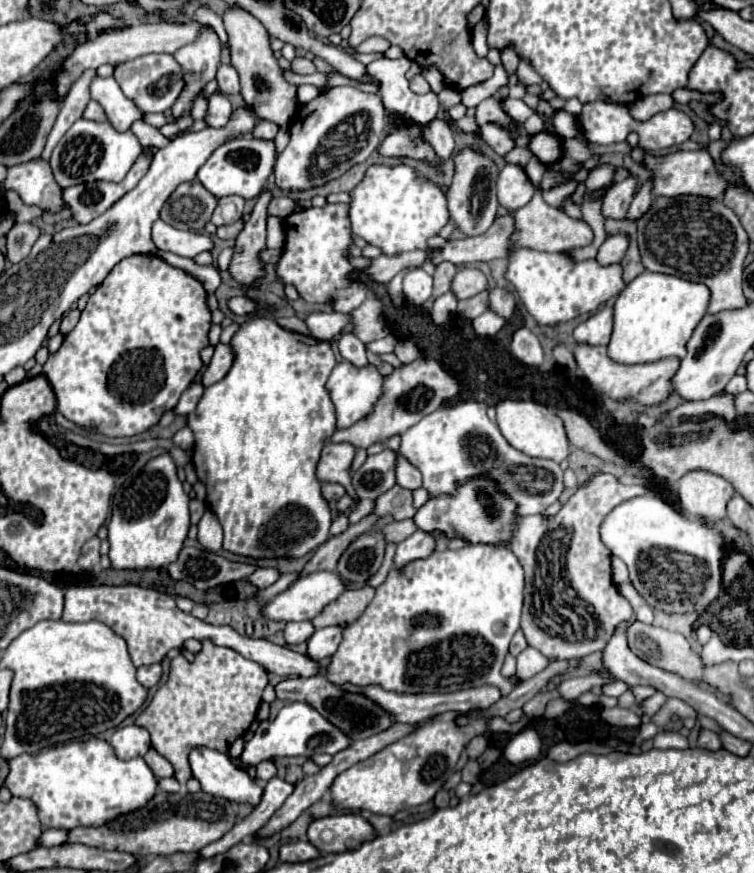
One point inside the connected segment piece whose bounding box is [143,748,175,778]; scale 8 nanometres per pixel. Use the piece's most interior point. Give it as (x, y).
(161, 767)

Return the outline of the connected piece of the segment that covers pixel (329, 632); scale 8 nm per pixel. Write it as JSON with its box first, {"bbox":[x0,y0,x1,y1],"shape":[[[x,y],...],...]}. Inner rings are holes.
{"bbox":[305,626,341,662],"shape":[[[339,626],[321,628],[311,636],[309,642],[311,644],[307,644],[307,652],[305,652],[307,658],[311,658],[315,662],[319,662],[323,658],[329,658],[341,642],[341,628]]]}

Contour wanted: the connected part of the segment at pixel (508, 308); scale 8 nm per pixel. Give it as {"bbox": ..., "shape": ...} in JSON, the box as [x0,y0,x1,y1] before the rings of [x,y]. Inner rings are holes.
{"bbox":[489,288,515,318],"shape":[[[493,288],[489,292],[489,300],[491,300],[491,310],[501,314],[503,318],[509,318],[515,312],[515,296],[505,288]]]}

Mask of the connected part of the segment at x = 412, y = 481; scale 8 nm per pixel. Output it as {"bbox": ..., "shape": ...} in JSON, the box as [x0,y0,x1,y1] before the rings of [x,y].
{"bbox":[397,456,421,490],"shape":[[[399,456],[399,466],[397,466],[397,484],[407,488],[407,490],[417,490],[421,488],[421,474],[411,462]]]}

